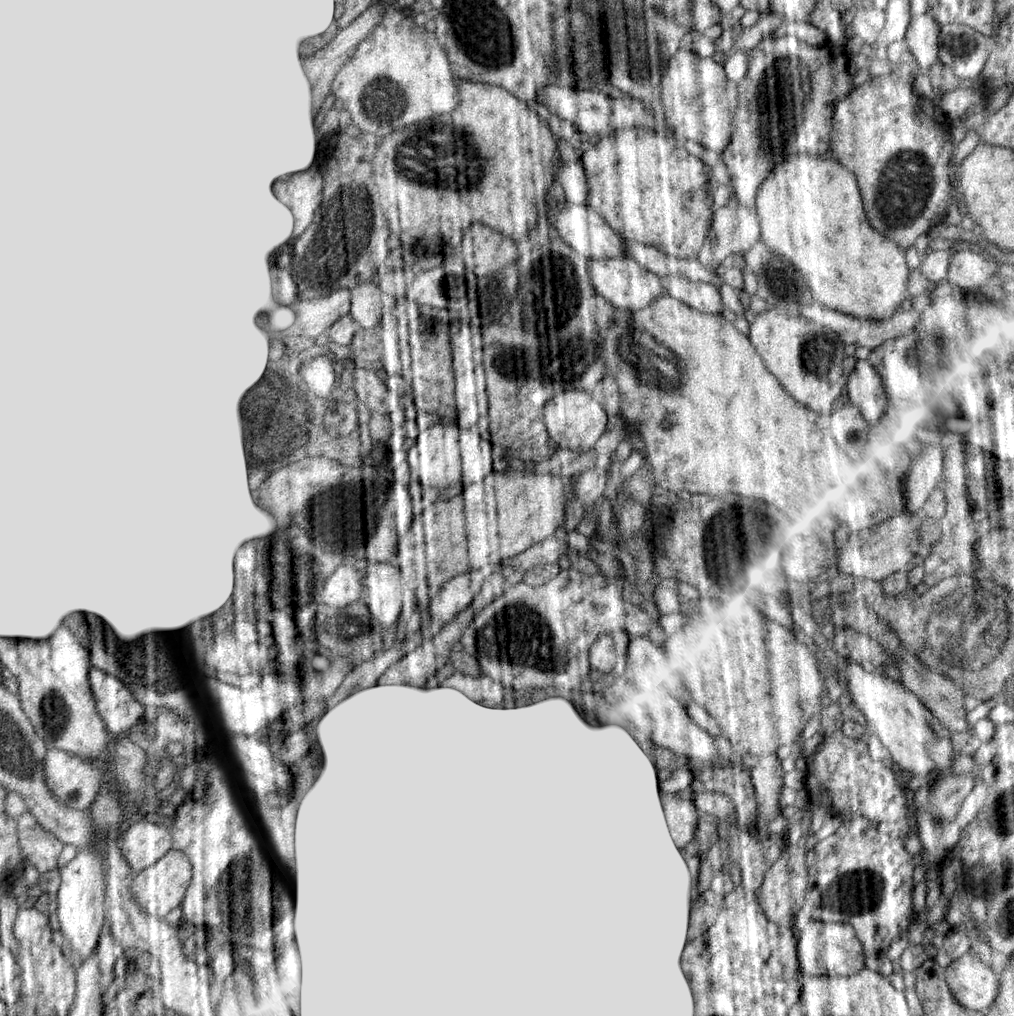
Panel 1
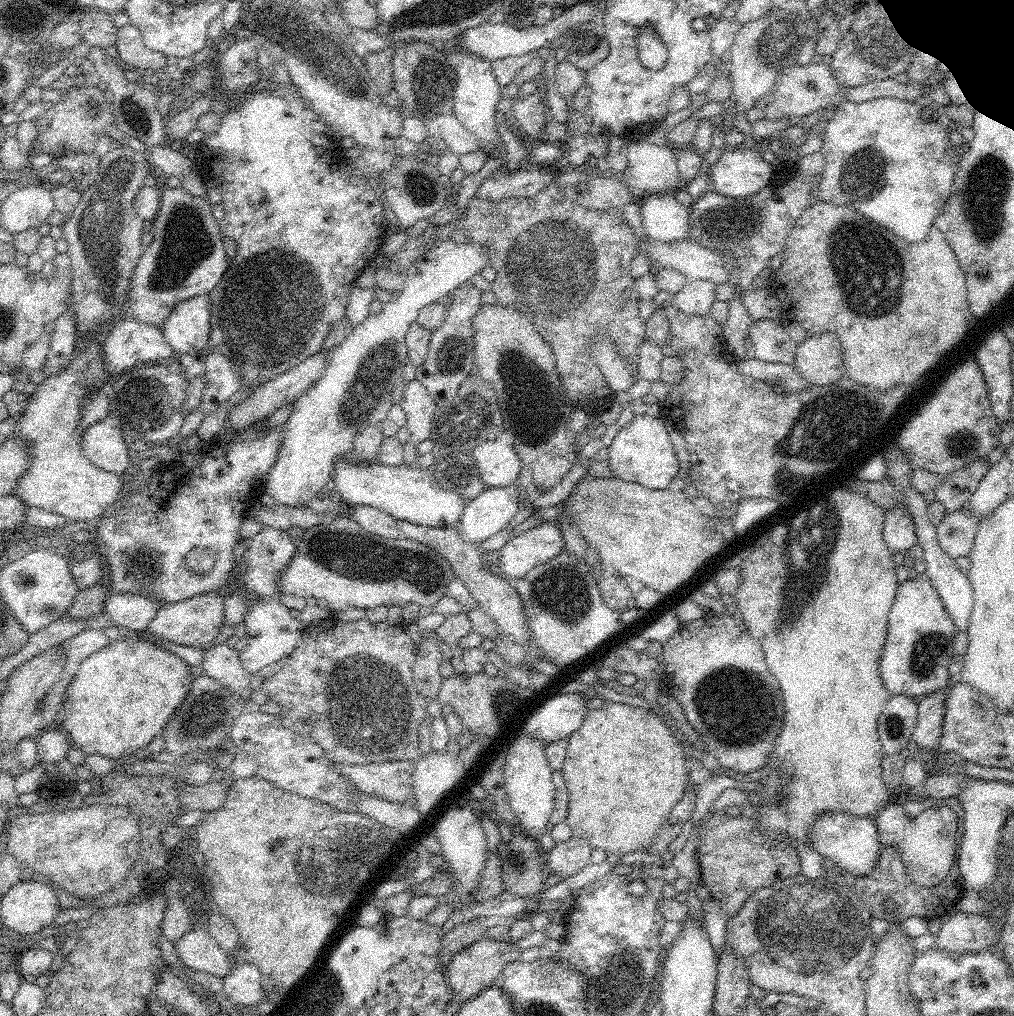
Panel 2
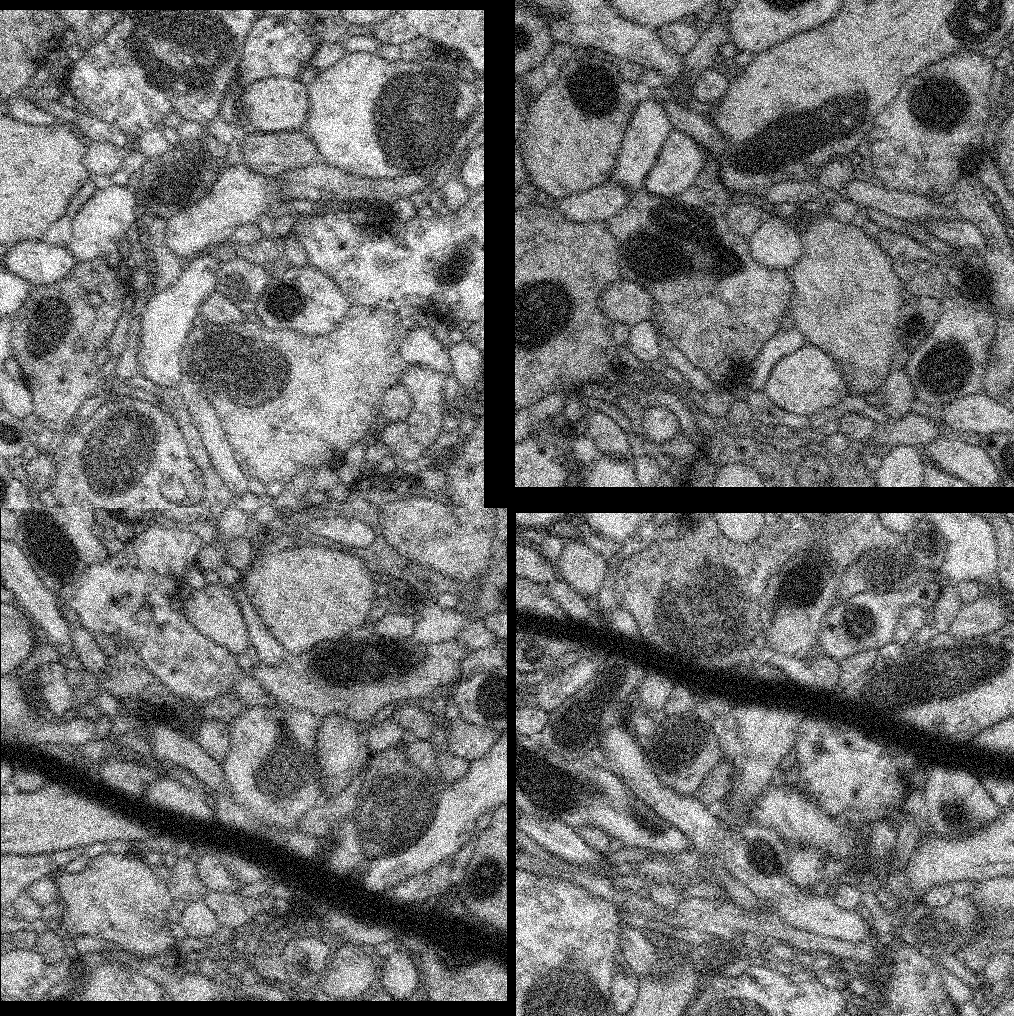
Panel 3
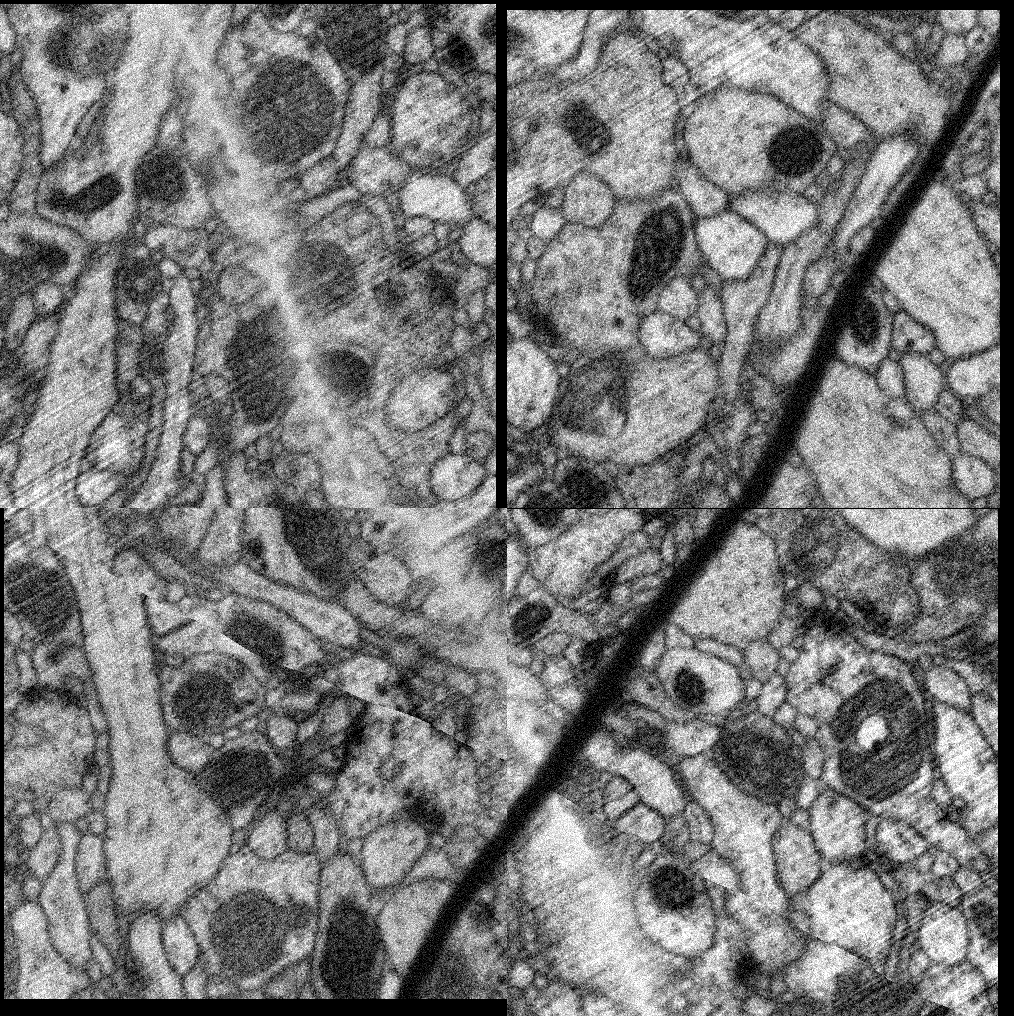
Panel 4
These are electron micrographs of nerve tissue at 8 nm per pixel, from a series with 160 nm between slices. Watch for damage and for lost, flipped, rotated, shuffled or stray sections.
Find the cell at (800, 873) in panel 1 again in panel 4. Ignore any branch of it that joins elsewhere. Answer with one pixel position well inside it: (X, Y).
(797, 859)

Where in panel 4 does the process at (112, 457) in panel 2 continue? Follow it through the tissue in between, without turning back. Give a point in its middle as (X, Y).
(192, 754)

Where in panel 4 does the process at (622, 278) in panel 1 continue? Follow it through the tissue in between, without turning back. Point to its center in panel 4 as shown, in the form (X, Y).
(731, 245)

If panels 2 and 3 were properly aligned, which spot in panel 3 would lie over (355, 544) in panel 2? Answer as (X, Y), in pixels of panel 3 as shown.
(34, 538)

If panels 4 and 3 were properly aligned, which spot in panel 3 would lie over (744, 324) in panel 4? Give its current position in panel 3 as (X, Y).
(763, 157)

